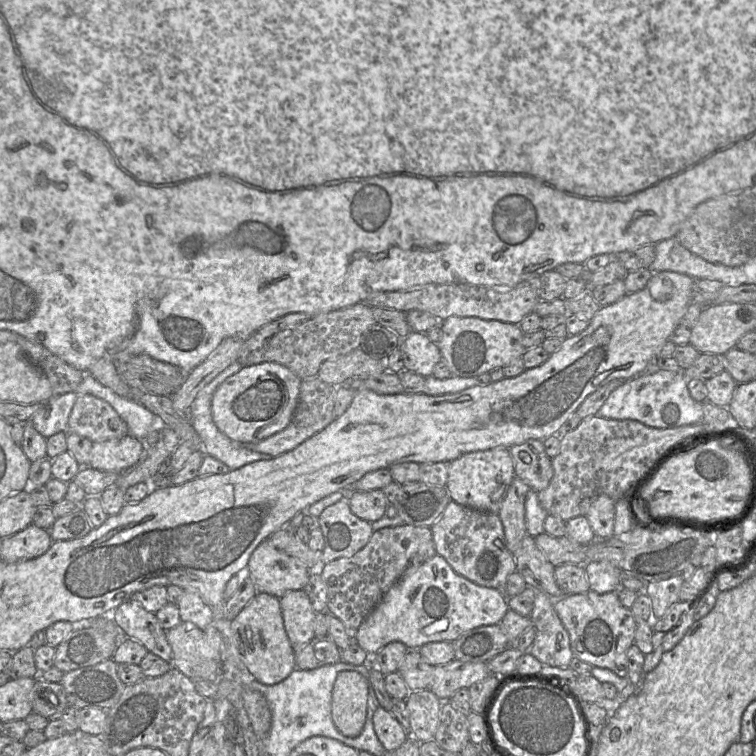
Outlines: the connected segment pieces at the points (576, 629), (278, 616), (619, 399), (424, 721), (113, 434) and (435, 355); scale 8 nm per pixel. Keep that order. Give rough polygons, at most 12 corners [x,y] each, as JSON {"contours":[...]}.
{"contours":[[[618,592],[553,601],[573,657],[628,677],[637,627]],[[257,593],[230,624],[256,681],[296,668],[279,598]],[[683,371],[643,372],[597,415],[667,429],[701,423]],[[430,689],[405,701],[414,739],[434,740],[443,701]],[[77,397],[65,432],[92,442],[128,435],[108,402]],[[411,331],[400,349],[404,370],[425,378],[442,359],[438,345]]]}

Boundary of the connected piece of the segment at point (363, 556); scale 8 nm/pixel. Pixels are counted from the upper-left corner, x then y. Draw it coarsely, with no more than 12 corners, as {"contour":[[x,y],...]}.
{"contour":[[431,527],[374,531],[323,565],[327,613],[356,641],[409,560],[436,555]]}

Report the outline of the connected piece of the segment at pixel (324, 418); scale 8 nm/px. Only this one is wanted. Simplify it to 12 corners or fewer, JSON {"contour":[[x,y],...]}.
{"contour":[[303,379],[289,425],[243,445],[276,457],[334,421],[336,386]]}

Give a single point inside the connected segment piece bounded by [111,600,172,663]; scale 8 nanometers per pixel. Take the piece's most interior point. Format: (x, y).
(135, 621)

